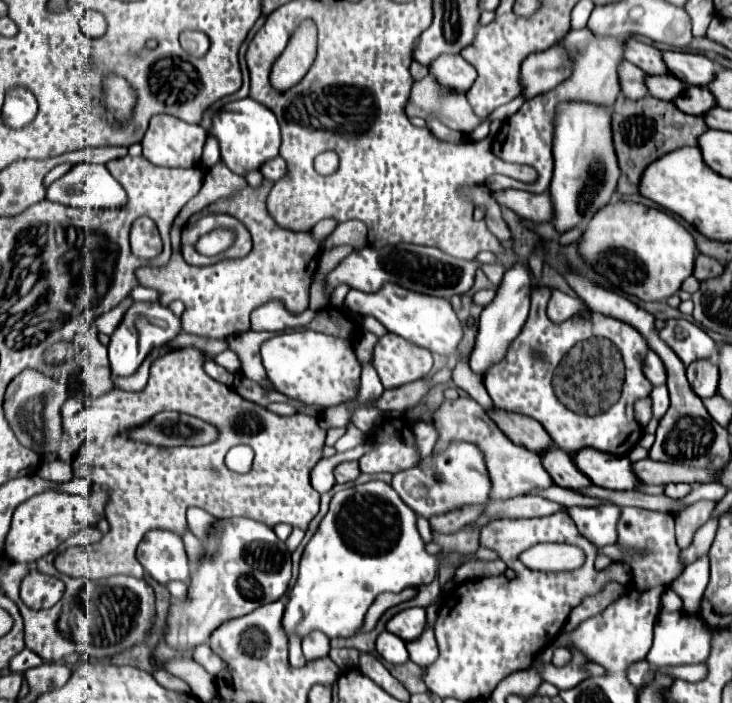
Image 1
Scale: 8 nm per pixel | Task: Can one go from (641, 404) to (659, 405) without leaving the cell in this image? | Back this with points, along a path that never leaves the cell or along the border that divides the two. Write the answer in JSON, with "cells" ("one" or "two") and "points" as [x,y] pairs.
{"cells":"two","points":[[644,429],[652,420],[653,415],[652,398],[649,396]]}

